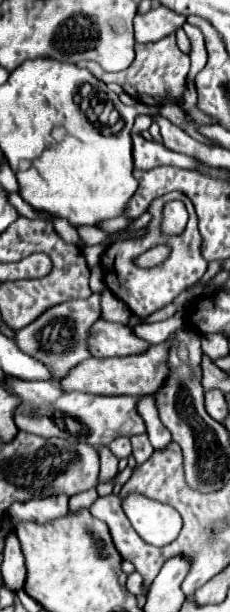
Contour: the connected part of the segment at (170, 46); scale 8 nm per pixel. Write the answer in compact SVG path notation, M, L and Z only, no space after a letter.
M172 33L156 43L136 43L136 59L126 71L106 73L94 61L84 61L80 65L90 69L104 83L118 83L124 89L124 93L132 95L134 99L138 99L144 105L164 105L166 97L170 97L176 103L180 101L180 95L184 91L184 79L190 71L190 57L178 49L176 35Z

